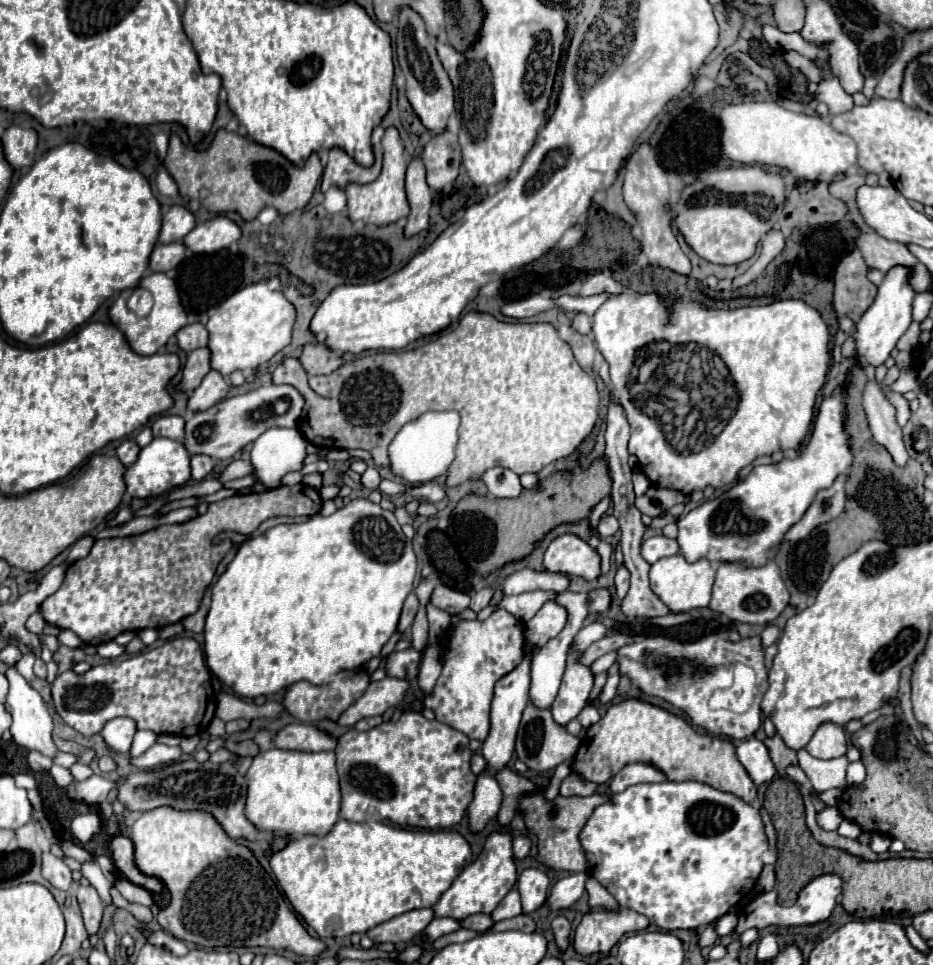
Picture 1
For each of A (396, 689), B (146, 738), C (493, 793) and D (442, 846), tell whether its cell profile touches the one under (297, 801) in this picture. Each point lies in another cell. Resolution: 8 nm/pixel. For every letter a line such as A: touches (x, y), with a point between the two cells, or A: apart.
A: apart
B: apart
C: apart
D: touches (316, 834)

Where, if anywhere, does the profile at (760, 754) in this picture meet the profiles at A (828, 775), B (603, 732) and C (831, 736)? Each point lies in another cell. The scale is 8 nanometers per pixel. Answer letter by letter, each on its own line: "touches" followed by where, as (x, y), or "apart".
A: apart
B: touches (744, 767)
C: apart

